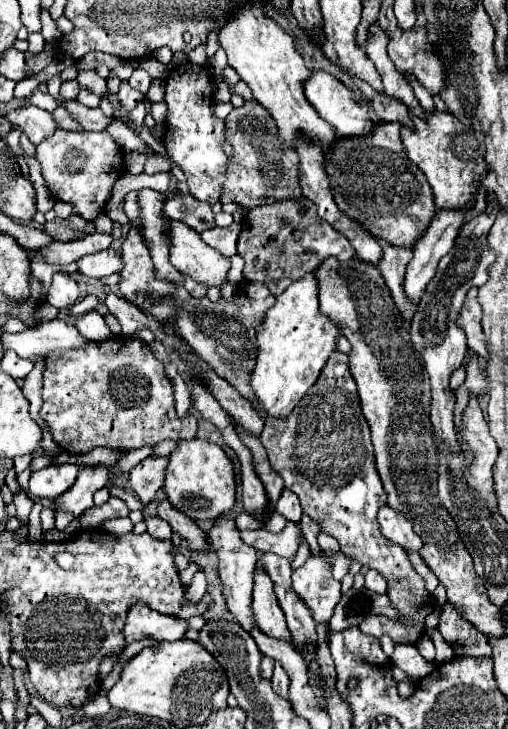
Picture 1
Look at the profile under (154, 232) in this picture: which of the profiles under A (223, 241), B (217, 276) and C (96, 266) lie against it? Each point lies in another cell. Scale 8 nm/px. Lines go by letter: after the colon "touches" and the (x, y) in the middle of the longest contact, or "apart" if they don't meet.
A: apart
B: touches (168, 249)
C: apart

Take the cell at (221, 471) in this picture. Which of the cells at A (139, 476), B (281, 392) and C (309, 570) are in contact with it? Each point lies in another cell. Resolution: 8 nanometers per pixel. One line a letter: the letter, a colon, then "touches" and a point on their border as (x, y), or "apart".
A: touches (165, 471)
B: apart
C: apart

